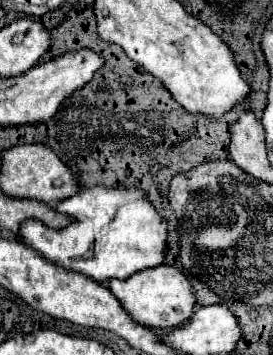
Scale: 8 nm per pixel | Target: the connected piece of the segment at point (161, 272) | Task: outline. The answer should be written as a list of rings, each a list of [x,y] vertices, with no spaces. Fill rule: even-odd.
[[[158,265],[154,269],[144,269],[134,273],[128,279],[112,279],[108,289],[116,295],[124,311],[144,327],[154,329],[172,329],[174,325],[182,325],[192,317],[192,307],[196,303],[188,279],[180,269],[170,265]]]

